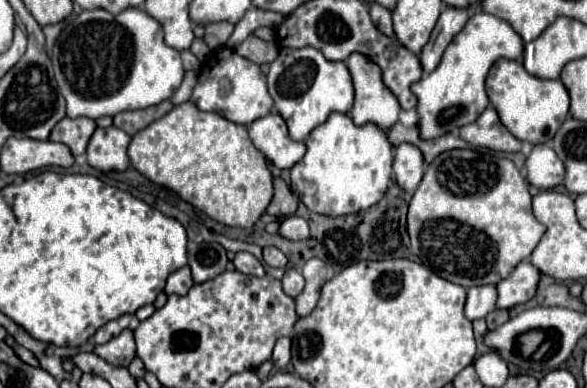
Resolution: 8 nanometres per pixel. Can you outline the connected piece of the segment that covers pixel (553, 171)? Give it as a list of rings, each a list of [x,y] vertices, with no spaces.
[[[545,143],[533,147],[531,155],[525,161],[525,167],[527,167],[527,181],[537,189],[553,189],[563,183],[565,165],[555,155],[555,151]]]

